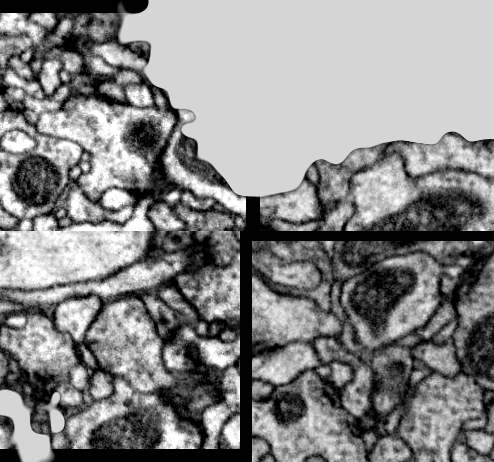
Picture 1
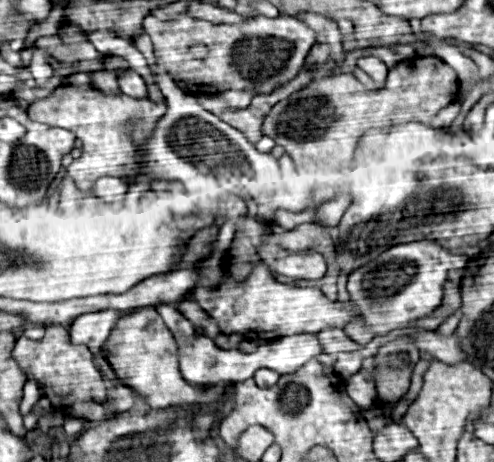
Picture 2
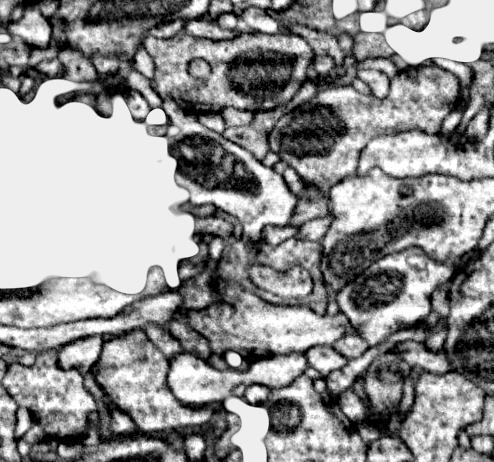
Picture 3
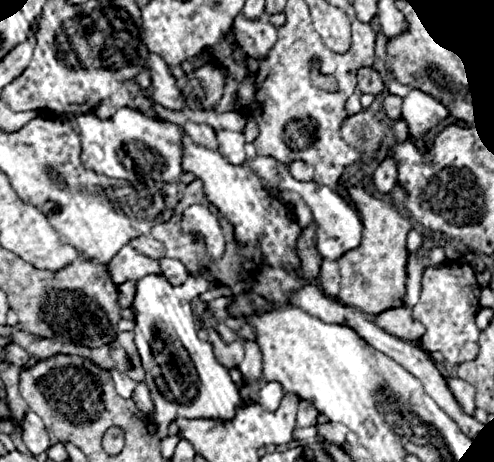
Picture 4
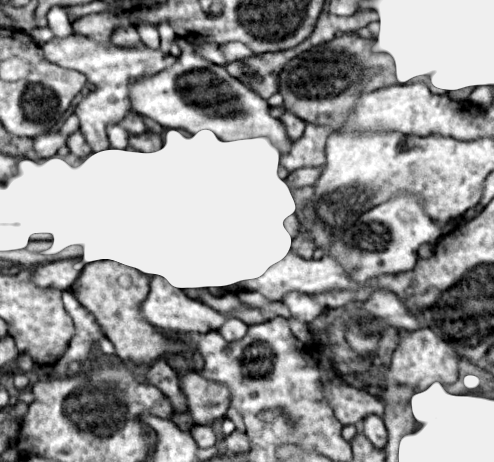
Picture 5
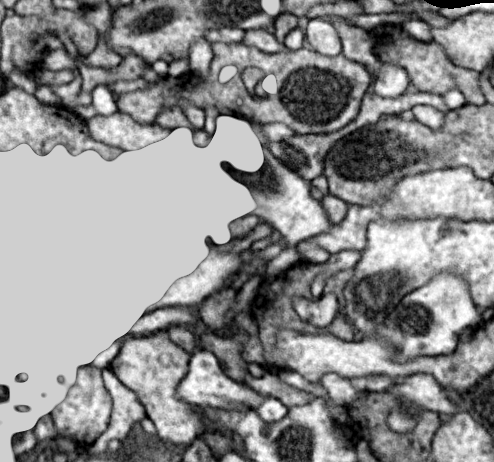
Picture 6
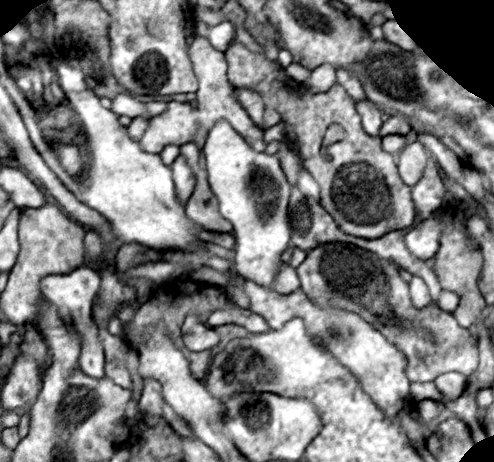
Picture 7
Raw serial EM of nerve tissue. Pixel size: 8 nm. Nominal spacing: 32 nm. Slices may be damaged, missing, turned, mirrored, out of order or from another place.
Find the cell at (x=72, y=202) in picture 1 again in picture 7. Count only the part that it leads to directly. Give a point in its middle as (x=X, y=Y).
(x=137, y=127)

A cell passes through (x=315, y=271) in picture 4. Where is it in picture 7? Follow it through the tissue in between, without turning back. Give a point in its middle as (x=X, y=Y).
(x=114, y=296)

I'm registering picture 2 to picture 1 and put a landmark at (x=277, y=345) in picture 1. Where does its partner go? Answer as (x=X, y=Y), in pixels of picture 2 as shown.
(x=283, y=334)

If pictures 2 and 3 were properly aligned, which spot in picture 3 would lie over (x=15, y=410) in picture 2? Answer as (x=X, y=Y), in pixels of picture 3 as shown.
(x=9, y=438)

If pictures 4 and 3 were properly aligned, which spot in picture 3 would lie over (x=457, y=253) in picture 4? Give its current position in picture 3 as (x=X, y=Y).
(x=88, y=445)

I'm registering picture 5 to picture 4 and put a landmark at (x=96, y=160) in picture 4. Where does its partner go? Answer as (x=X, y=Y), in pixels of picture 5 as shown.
(x=402, y=210)

